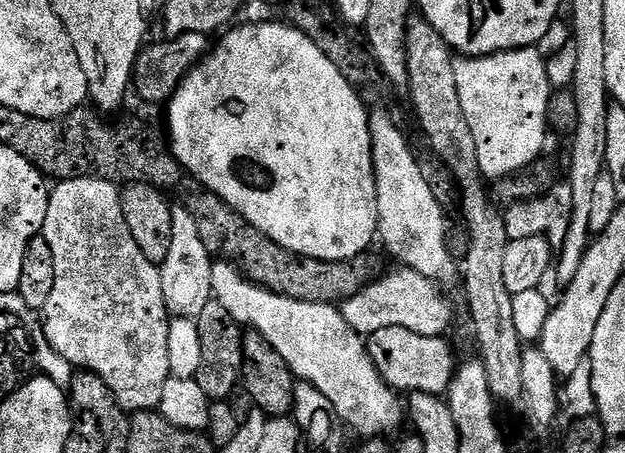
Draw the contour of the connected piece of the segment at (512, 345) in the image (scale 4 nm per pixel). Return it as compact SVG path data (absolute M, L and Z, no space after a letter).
M424 19L410 20L409 30L407 31L407 67L409 68L409 87L407 96L413 100L413 109L417 112L417 121L421 124L421 129L425 132L425 137L429 140L429 145L433 148L432 156L436 160L441 161L451 171L451 175L457 181L457 191L459 194L459 206L461 205L461 213L465 216L465 229L469 232L469 246L465 249L465 262L462 260L459 265L459 277L463 282L465 280L465 297L469 300L469 313L473 316L473 329L477 332L477 341L481 344L480 364L484 365L487 371L487 383L489 389L493 393L494 402L501 403L506 401L507 404L513 405L520 402L523 398L523 342L519 331L515 331L515 315L513 314L513 298L514 296L507 291L507 286L503 283L503 259L506 258L507 247L509 245L509 236L507 235L507 227L505 226L505 218L502 210L491 200L490 194L487 192L486 182L481 175L479 167L479 155L475 151L475 135L471 135L471 127L467 127L467 115L463 115L463 103L459 103L459 87L455 87L455 67L453 62L454 54L451 52L449 44L439 35L439 31L435 31L435 27L431 27L431 23L427 23Z

